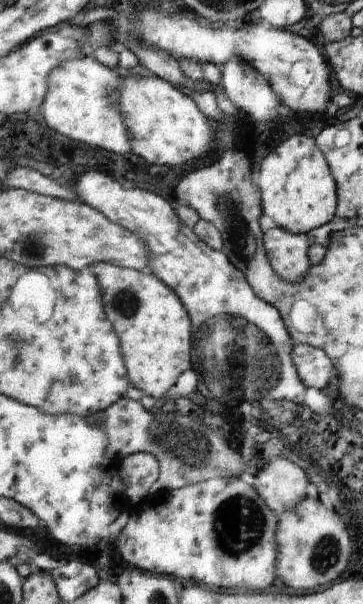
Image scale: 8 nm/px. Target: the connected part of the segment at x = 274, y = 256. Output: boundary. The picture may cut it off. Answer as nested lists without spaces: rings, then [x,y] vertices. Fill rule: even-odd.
[[[281,227],[264,235],[264,246],[271,266],[288,282],[299,283],[311,268],[308,251],[310,242],[305,234],[292,234]]]

